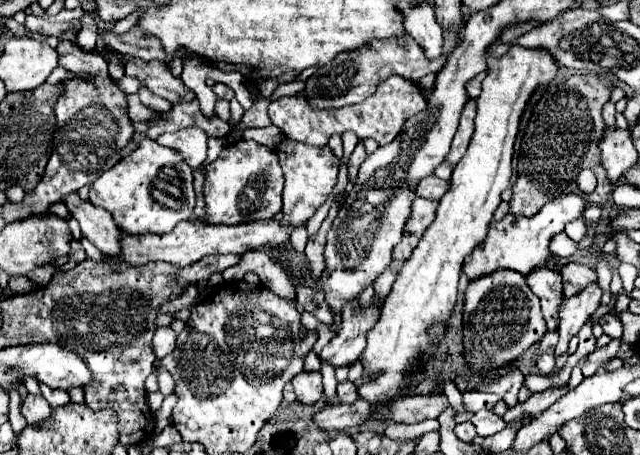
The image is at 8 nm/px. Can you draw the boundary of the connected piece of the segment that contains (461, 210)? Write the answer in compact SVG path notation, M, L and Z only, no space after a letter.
M510 23L498 35L498 43L512 43L512 47L500 57L486 57L488 75L482 81L482 93L476 99L476 129L468 151L452 171L450 187L438 201L436 219L426 229L412 257L404 263L392 291L382 305L380 319L366 335L368 345L360 355L364 367L362 377L366 381L358 387L358 395L372 407L384 407L390 401L408 395L410 383L420 371L428 367L438 351L440 339L434 339L428 329L434 325L448 327L452 309L456 305L458 279L464 259L474 251L476 245L482 243L482 239L486 239L492 215L502 203L500 193L510 185L514 141L518 135L520 117L524 115L534 91L540 85L552 83L558 73L558 63L550 51L528 49L514 43L522 33L528 33L538 25L542 23Z

